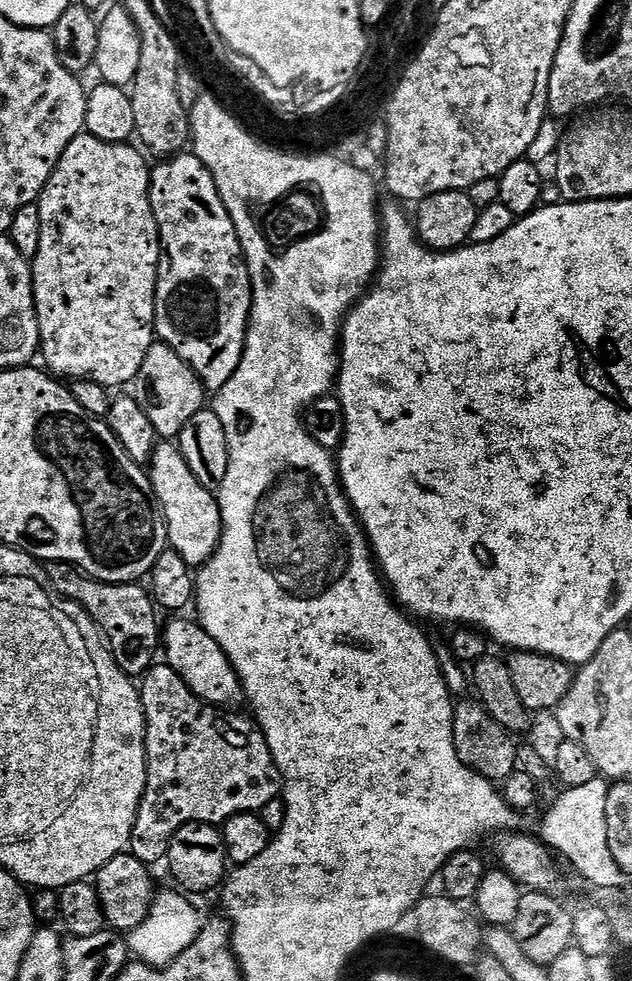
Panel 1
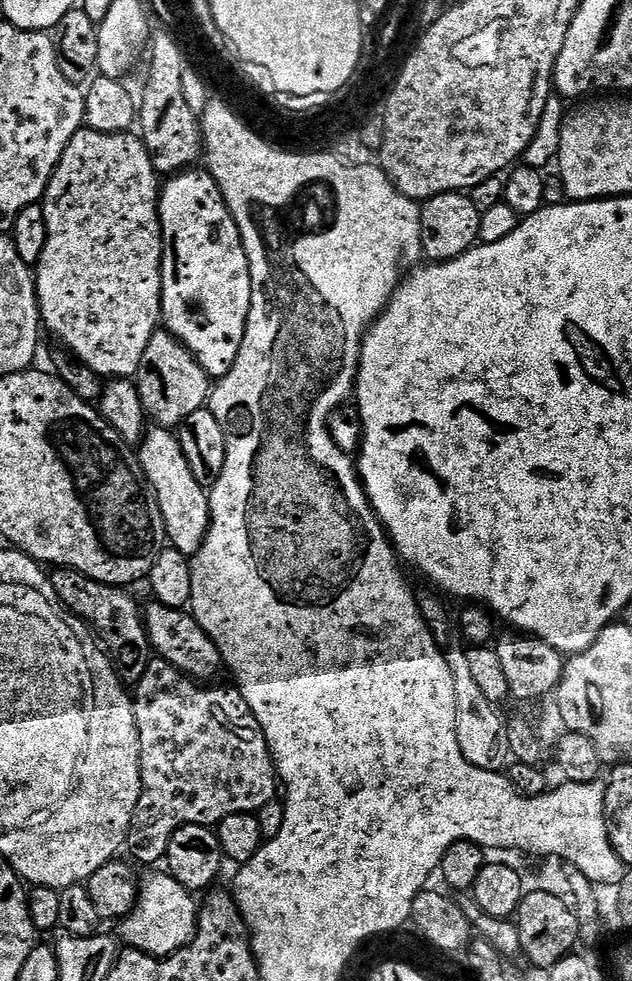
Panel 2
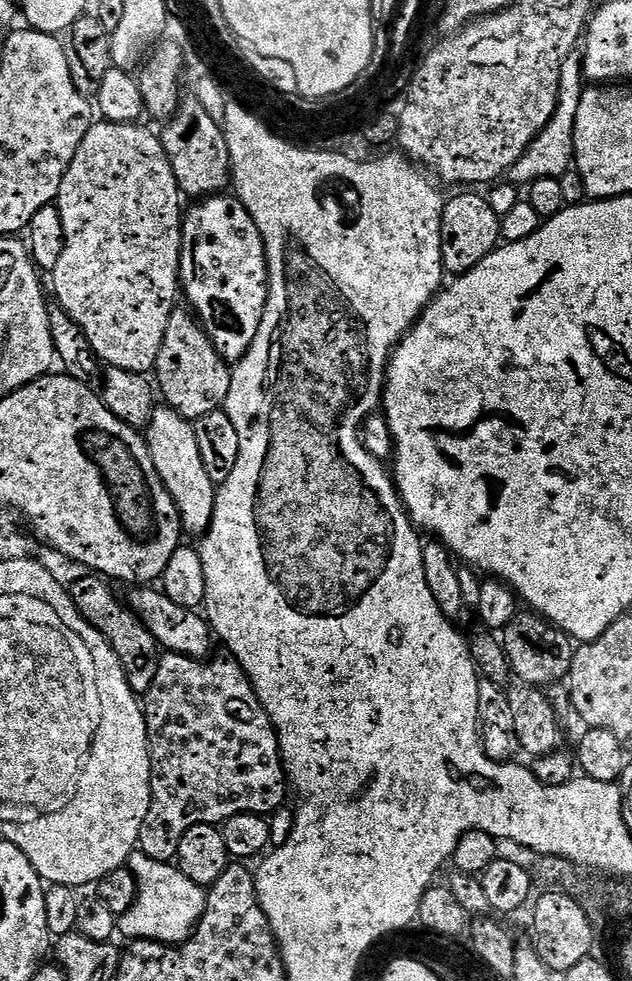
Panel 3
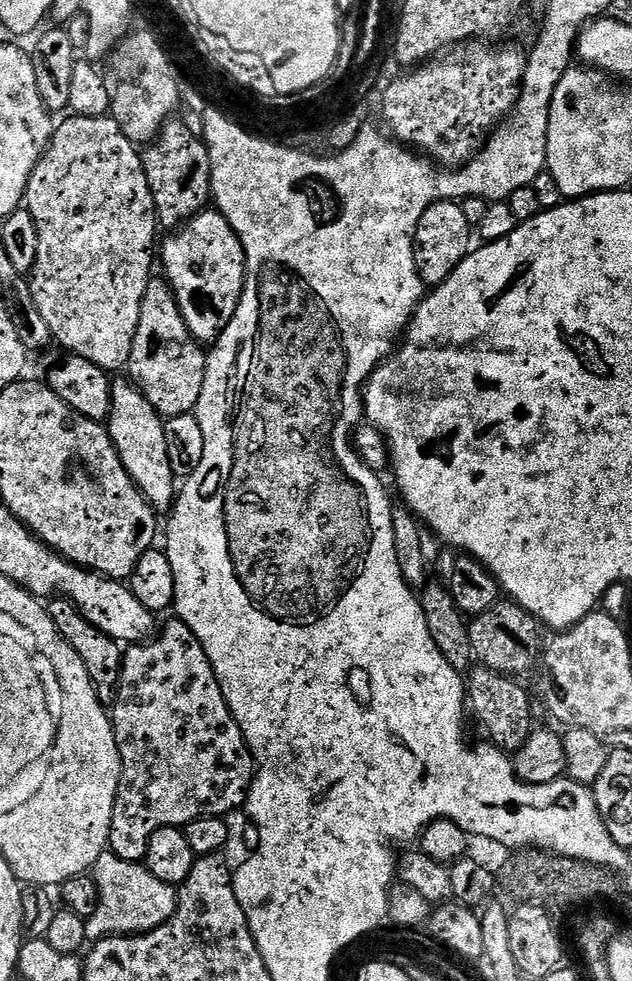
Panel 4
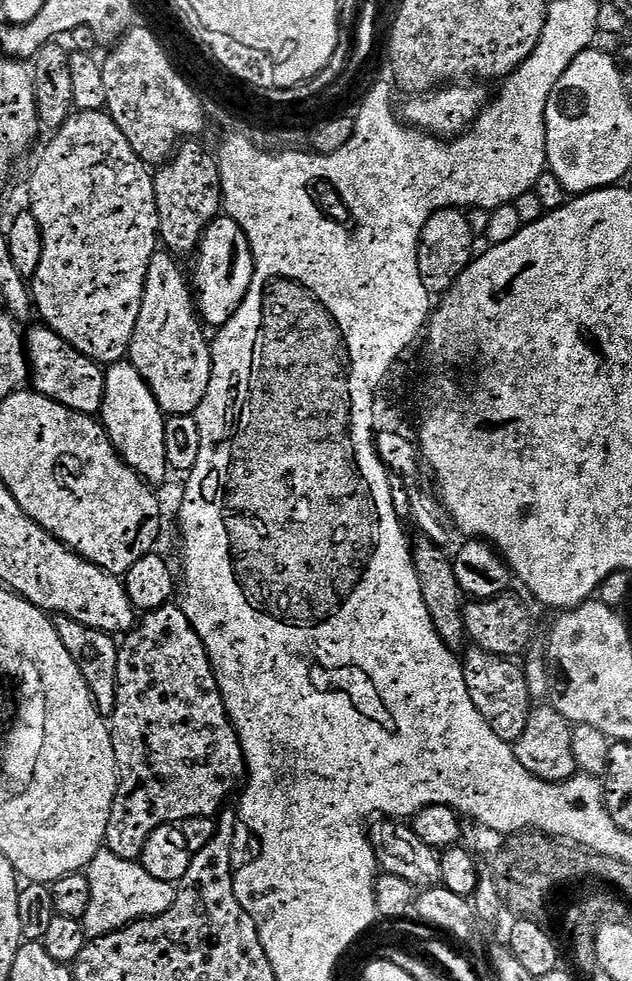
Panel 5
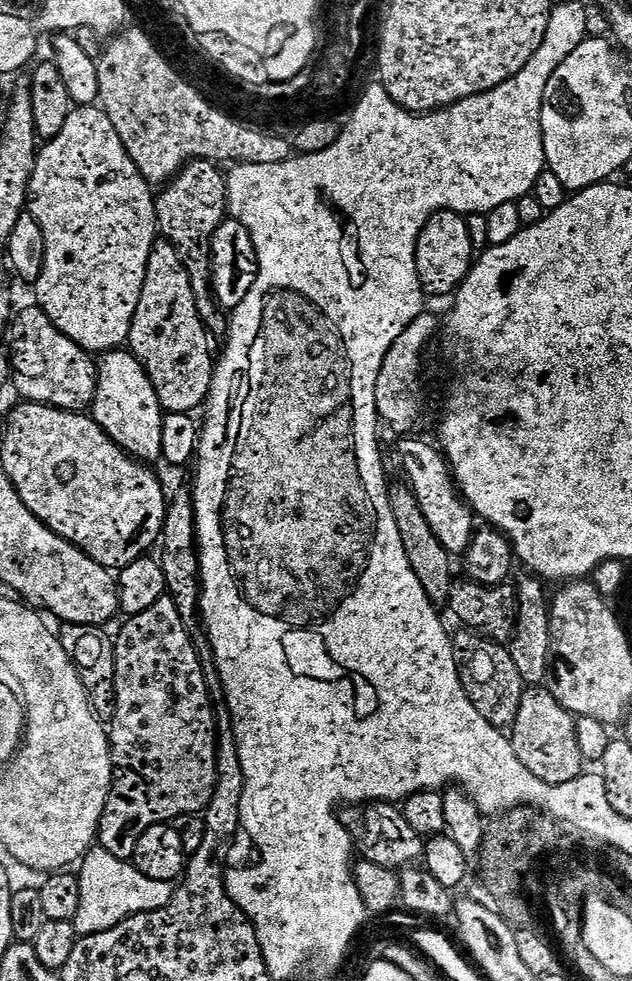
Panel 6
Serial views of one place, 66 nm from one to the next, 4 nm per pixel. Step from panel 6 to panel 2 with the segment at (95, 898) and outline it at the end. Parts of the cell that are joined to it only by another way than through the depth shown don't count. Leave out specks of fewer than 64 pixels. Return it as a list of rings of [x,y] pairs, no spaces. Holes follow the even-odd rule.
[[[171,874],[152,876],[143,881],[140,903],[128,916],[123,917],[120,932],[137,952],[163,958],[179,952],[192,941],[198,927],[198,903],[191,891],[183,888]]]

